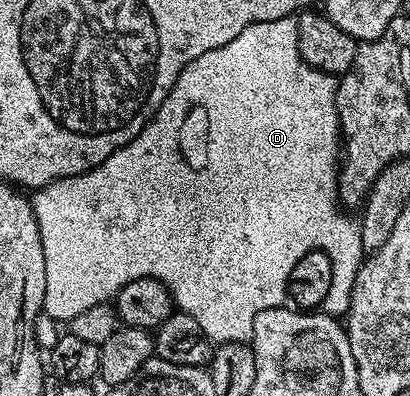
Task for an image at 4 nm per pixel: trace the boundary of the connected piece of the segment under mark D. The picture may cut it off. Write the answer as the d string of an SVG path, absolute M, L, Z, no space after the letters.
M283 20L283 21L280 21L280 22L254 22L254 23L252 23L252 24L251 24L251 26L249 26L249 27L248 27L248 28L244 28L244 32L240 32L240 36L236 36L236 37L234 37L234 39L232 39L232 40L228 40L228 44L224 44L224 48L212 48L212 52L204 52L204 56L196 56L196 60L192 60L192 64L188 64L188 65L187 65L187 66L186 66L186 67L185 67L185 68L184 68L184 72L180 72L180 76L179 76L179 77L178 77L178 79L177 79L177 80L176 80L176 84L172 84L172 88L171 88L171 89L170 89L170 91L169 91L169 92L168 92L168 96L164 96L164 100L163 100L163 101L162 101L162 103L161 103L161 104L160 104L160 108L159 108L159 109L158 109L158 110L157 110L157 112L155 112L155 113L154 113L154 115L152 115L152 116L151 116L151 118L150 118L150 120L149 120L149 122L147 122L147 123L146 123L146 126L145 126L145 127L144 127L144 128L143 128L143 129L142 129L142 131L140 131L140 133L138 133L138 135L137 135L137 136L136 136L136 137L135 137L135 138L133 138L133 140L132 140L132 141L130 141L130 142L129 142L129 143L128 143L128 144L124 144L124 145L123 145L123 146L122 146L122 147L120 147L120 149L119 149L119 150L117 150L117 151L116 151L116 152L112 152L112 156L108 156L108 160L104 160L104 161L103 161L103 162L102 162L102 163L101 163L101 164L100 164L100 165L99 165L99 166L97 166L97 167L96 167L96 169L95 169L95 170L89 170L89 171L88 171L88 172L84 172L84 173L83 173L83 174L72 174L72 175L69 175L69 176L63 176L63 177L61 177L61 178L58 178L58 179L57 179L57 180L56 180L56 181L55 181L55 182L49 182L49 183L48 183L48 185L46 185L46 186L43 186L43 187L41 187L41 189L39 189L39 190L38 190L38 191L37 191L37 192L38 192L38 193L39 193L39 194L38 194L38 195L36 195L36 196L35 196L35 195L33 195L33 198L32 198L32 205L33 205L33 208L34 208L34 216L35 216L35 218L36 218L36 224L37 224L37 225L38 225L38 228L39 228L39 232L40 232L40 240L41 240L41 241L42 241L42 247L43 247L43 248L44 248L44 264L45 264L45 265L46 265L46 283L45 283L45 284L44 284L44 304L43 304L43 305L42 305L42 308L43 308L43 311L44 311L44 312L45 312L45 314L46 314L46 315L47 315L47 316L48 316L48 317L50 317L50 318L52 318L52 319L55 319L55 320L69 320L69 319L72 319L72 318L75 318L75 317L76 317L76 316L80 316L80 312L88 312L88 308L92 308L92 307L93 307L93 306L95 306L95 305L96 305L96 304L100 304L100 303L101 303L101 302L104 302L104 303L109 303L109 302L110 302L110 301L111 301L111 299L113 299L113 298L114 298L114 297L115 297L115 296L116 296L116 295L117 295L117 294L118 294L118 293L119 293L119 292L120 292L120 291L121 291L121 290L122 290L122 286L123 286L123 285L124 285L124 284L132 284L132 280L140 280L140 279L141 279L141 278L155 278L155 279L156 279L156 280L160 280L160 281L161 281L161 282L162 282L162 283L164 283L164 284L165 284L165 286L166 286L166 287L167 287L167 288L168 288L168 292L169 292L169 293L170 293L170 295L171 295L171 296L172 296L172 297L173 297L173 298L174 298L174 304L175 304L175 307L177 307L177 309L178 309L178 310L179 310L179 311L181 311L181 313L184 313L184 314L187 314L187 315L188 315L188 316L192 316L192 320L196 320L196 324L200 324L200 328L204 328L204 336L208 336L208 340L209 340L209 341L210 341L210 343L212 343L212 344L221 344L221 343L225 343L225 342L242 342L242 343L249 343L249 342L250 342L250 341L251 341L251 339L253 339L253 337L254 337L254 325L255 325L255 324L256 324L256 316L257 316L257 315L258 315L258 314L259 314L259 313L260 313L260 312L264 312L264 311L265 311L265 310L267 310L267 309L268 309L268 308L276 308L276 307L277 307L277 306L280 306L280 305L283 305L283 303L285 303L285 302L286 302L286 301L287 301L287 298L288 298L288 295L287 295L287 292L286 292L286 289L287 289L287 288L288 288L288 276L292 276L292 268L296 268L296 260L300 260L300 256L304 256L304 255L305 255L305 254L307 254L307 253L308 253L308 252L312 252L312 251L313 251L313 250L322 250L322 251L324 251L324 253L326 253L326 255L327 255L327 256L328 256L328 260L332 260L332 288L331 288L331 289L330 289L330 298L331 298L331 299L334 299L334 300L336 300L336 298L342 298L342 302L343 302L343 303L346 303L346 304L348 304L348 303L350 303L350 301L351 301L351 300L352 300L352 288L353 288L353 287L354 287L354 285L355 285L355 284L356 284L356 276L357 276L357 275L358 275L358 270L359 270L359 268L360 268L360 267L361 267L361 266L362 266L362 264L363 264L363 261L364 261L364 251L363 251L363 249L362 249L362 237L361 237L361 236L360 236L360 225L359 225L359 223L358 223L358 222L357 222L357 221L355 221L355 219L354 219L354 222L353 222L353 220L352 220L352 219L350 219L350 218L349 218L349 216L348 216L348 215L346 215L346 214L341 214L341 212L342 212L342 213L346 213L346 212L343 212L343 211L342 211L342 210L341 210L341 209L340 209L340 203L339 203L339 201L338 201L338 165L339 165L339 162L340 162L340 135L339 135L339 133L338 133L338 113L337 113L337 112L336 112L336 96L337 96L337 95L338 95L338 84L337 84L337 81L336 81L336 78L335 78L335 75L332 75L332 74L325 74L325 72L323 72L323 71L322 71L322 70L314 70L314 69L313 69L313 68L312 68L312 67L310 67L310 65L309 65L309 64L308 64L308 63L306 63L306 61L305 61L305 60L303 60L303 59L302 59L302 57L301 57L301 56L300 56L300 48L299 48L299 47L298 47L298 24L297 24L297 21L294 21L294 20Z

